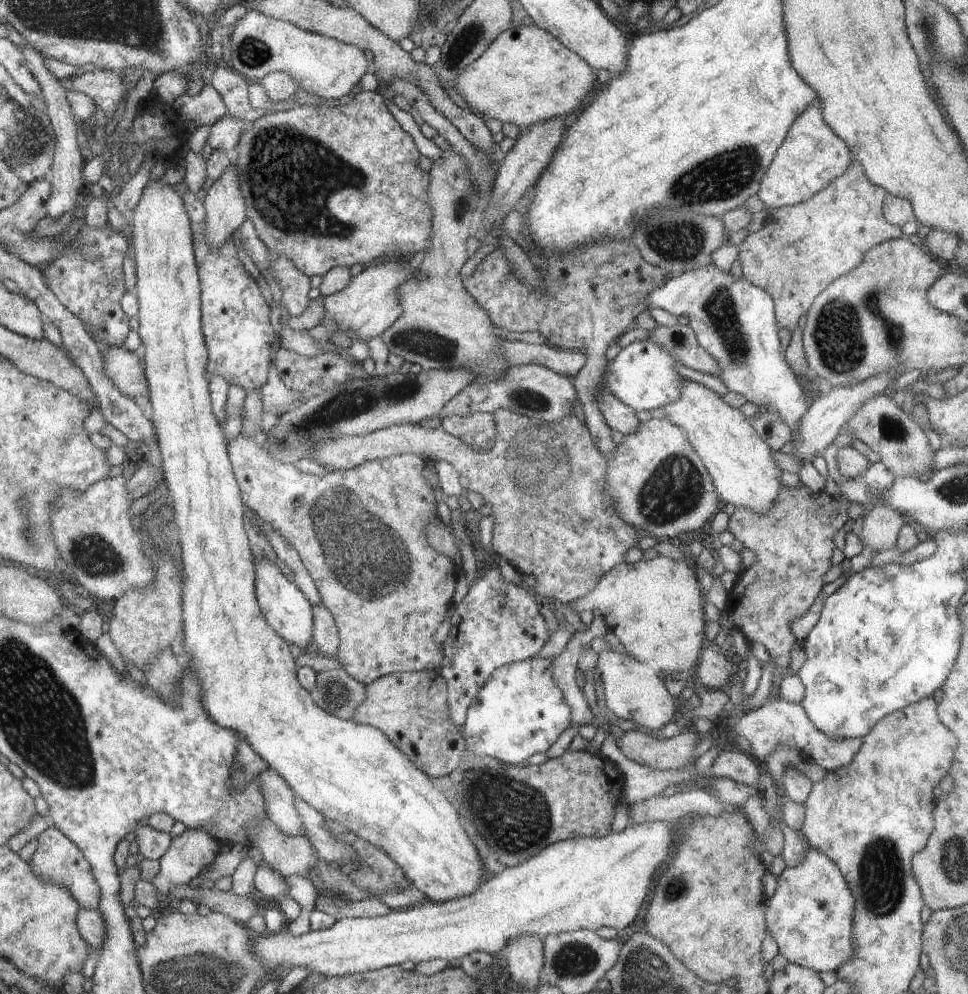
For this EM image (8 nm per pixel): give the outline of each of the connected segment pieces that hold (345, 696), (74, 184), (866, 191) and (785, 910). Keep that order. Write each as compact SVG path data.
M342 667L316 673L316 686L309 691L312 700L324 712L349 721L366 700L364 683L352 678Z
M24 36L19 44L18 50L24 56L24 62L30 70L34 79L40 84L42 88L44 103L46 103L46 114L52 122L52 127L55 133L55 152L53 155L53 164L48 178L51 185L51 194L46 202L46 212L48 218L60 218L62 214L73 212L74 206L77 203L77 196L85 190L85 183L83 181L83 166L86 157L77 144L78 127L77 120L72 113L72 109L68 100L66 99L66 90L62 85L61 80L58 80L45 66L44 54L38 52L38 48L34 48L34 44L30 44Z
M852 160L848 165L847 171L842 176L835 178L826 188L823 188L820 192L811 196L810 200L794 206L785 206L769 211L764 228L746 236L745 240L738 246L739 251L737 256L738 260L741 262L743 277L750 282L750 284L758 285L770 294L770 298L773 300L774 306L776 306L776 320L779 328L788 328L788 330L792 332L798 327L798 321L802 318L802 314L808 312L808 308L810 308L810 304L814 302L814 298L816 298L824 288L828 288L834 280L848 274L851 270L854 270L854 268L864 260L865 254L870 249L873 249L883 242L905 237L900 227L891 225L884 218L883 204L887 194L888 193L883 188L877 187L868 180L862 165L858 161Z
M814 847L807 848L805 859L795 867L786 867L777 878L777 886L773 897L768 898L765 912L767 930L773 934L779 946L779 952L788 960L817 973L837 970L848 963L854 954L855 943L852 939L852 923L855 898L847 887L841 870L825 854Z

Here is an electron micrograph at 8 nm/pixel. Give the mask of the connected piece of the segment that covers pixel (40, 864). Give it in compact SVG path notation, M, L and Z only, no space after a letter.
M52 825L41 832L37 839L38 848L29 863L33 872L37 873L37 876L44 881L53 881L58 885L62 884L64 888L68 888L81 909L98 911L100 890L94 874L92 874L90 864L80 853L80 850L58 828Z

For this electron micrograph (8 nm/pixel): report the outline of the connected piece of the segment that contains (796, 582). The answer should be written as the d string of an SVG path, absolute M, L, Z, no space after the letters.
M805 485L796 487L784 487L778 494L776 506L768 514L754 514L748 508L736 508L729 516L728 531L742 542L744 548L752 550L758 557L758 561L750 568L739 574L730 592L727 593L724 612L732 620L734 628L741 630L750 644L760 643L766 647L769 655L776 663L773 675L773 686L778 687L779 680L784 674L790 674L786 669L790 661L790 651L798 641L790 630L790 622L804 616L816 597L820 595L824 586L824 574L833 566L831 558L834 544L834 534L840 529L846 529L851 523L848 517L848 504L852 504L841 493L833 496L822 490L814 494Z

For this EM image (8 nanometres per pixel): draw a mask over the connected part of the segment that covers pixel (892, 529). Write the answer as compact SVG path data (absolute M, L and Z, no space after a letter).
M876 505L866 511L862 532L859 536L863 548L870 547L880 552L893 549L897 544L900 529L908 521L890 506Z

